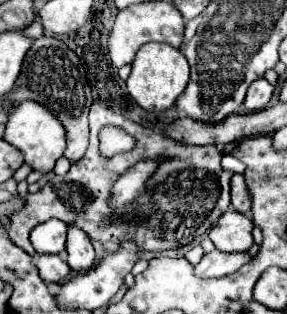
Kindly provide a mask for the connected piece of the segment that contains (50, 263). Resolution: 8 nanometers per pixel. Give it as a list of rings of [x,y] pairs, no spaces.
[[[41,255],[37,259],[37,267],[39,267],[39,275],[43,281],[53,281],[53,283],[61,283],[67,275],[69,275],[69,265],[59,257],[59,255]]]

